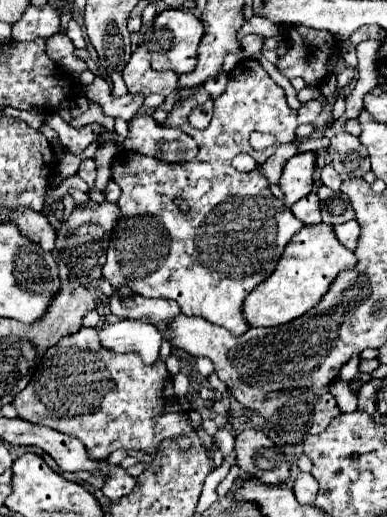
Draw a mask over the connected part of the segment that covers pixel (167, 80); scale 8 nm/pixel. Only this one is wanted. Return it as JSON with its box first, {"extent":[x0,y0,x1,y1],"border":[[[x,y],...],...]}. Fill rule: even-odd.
{"extent":[123,47,177,97],"border":[[[139,47],[123,69],[123,81],[129,89],[129,93],[137,93],[137,95],[159,93],[159,95],[167,97],[177,85],[177,73],[153,71],[149,65],[149,59],[151,57],[149,57],[147,49]]]}

